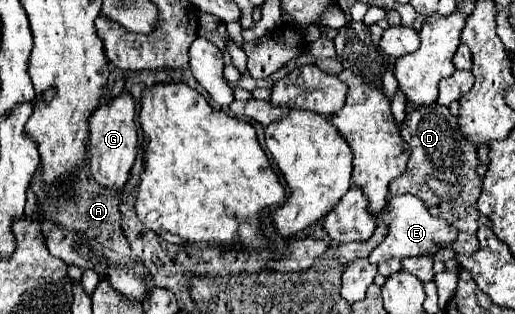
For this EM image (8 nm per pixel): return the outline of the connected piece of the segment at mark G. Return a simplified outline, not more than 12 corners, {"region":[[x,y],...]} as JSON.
{"region":[[123,93],[89,119],[93,179],[121,191],[137,155]]}

